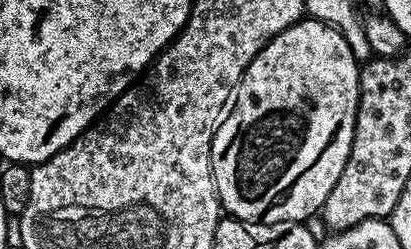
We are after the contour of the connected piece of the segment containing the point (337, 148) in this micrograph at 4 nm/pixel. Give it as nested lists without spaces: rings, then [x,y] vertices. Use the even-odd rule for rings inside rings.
[[[301,19],[295,25],[291,25],[285,31],[281,31],[276,37],[272,37],[270,41],[267,42],[265,48],[259,52],[259,54],[254,57],[249,63],[249,67],[243,72],[243,78],[239,80],[239,87],[235,90],[235,96],[233,98],[233,104],[227,114],[227,118],[219,125],[219,130],[215,132],[215,138],[211,144],[211,170],[215,176],[215,190],[219,193],[219,204],[230,216],[235,217],[238,221],[245,221],[248,223],[258,223],[263,227],[279,227],[284,223],[303,223],[308,219],[306,217],[311,217],[322,210],[325,199],[329,195],[329,191],[333,191],[333,187],[337,183],[337,179],[341,179],[341,171],[345,167],[345,163],[349,159],[351,154],[351,144],[353,143],[353,131],[355,130],[355,120],[357,119],[357,107],[359,106],[359,71],[361,65],[360,62],[355,60],[353,51],[349,51],[349,43],[345,43],[342,33],[335,28],[334,25],[326,25],[320,21],[313,21],[310,19]]]

